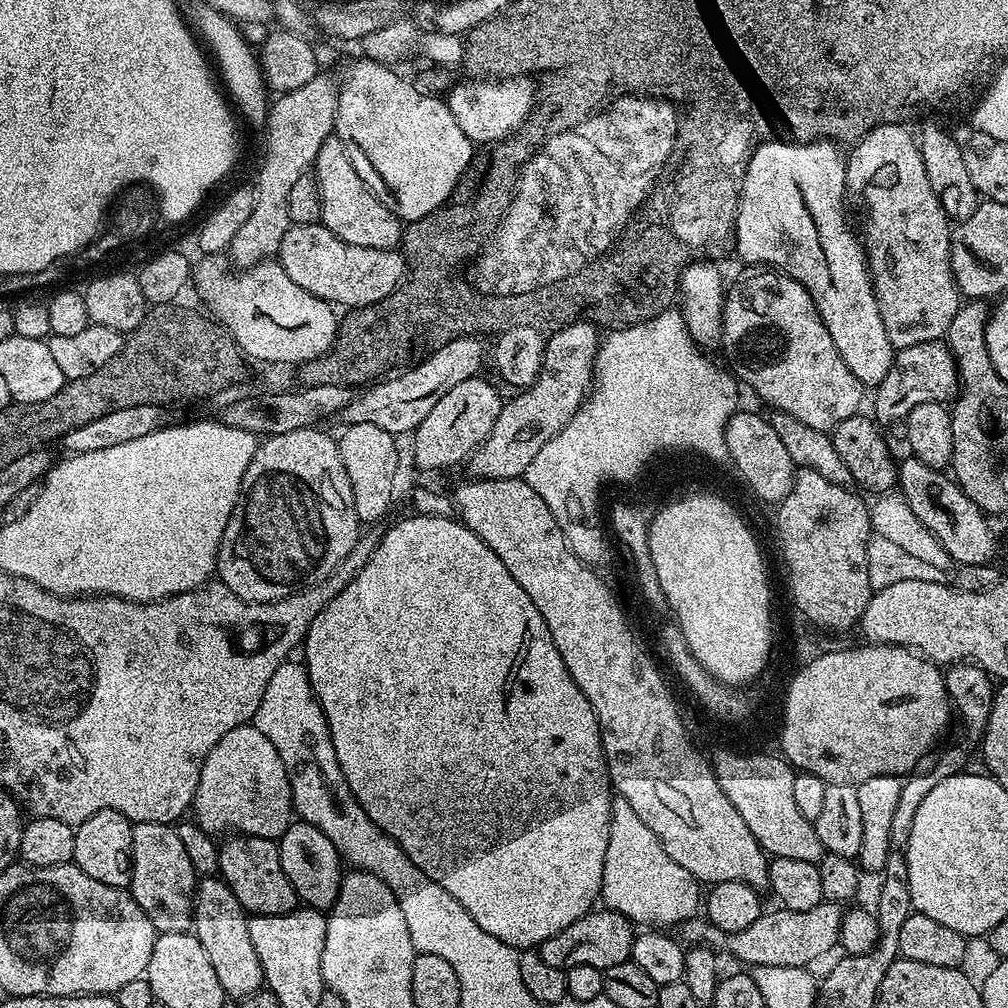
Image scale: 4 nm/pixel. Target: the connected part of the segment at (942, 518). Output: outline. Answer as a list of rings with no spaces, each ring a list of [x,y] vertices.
[[[909,455],[898,464],[898,492],[914,510],[918,522],[938,538],[946,554],[957,565],[987,564],[996,558],[996,532],[988,525],[989,517],[963,492],[951,475],[941,469],[926,466],[916,456]]]

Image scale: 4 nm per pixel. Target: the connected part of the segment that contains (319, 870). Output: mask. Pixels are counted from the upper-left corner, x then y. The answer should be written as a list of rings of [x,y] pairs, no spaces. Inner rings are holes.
[[[297,819],[278,837],[278,843],[282,870],[286,870],[290,886],[294,886],[297,901],[309,908],[331,910],[338,898],[338,890],[346,871],[340,851],[336,849],[334,842],[330,842],[330,838],[326,838],[326,834],[318,830],[318,826]]]

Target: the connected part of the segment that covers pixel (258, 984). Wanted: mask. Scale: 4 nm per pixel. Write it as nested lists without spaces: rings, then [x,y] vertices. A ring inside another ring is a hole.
[[[219,875],[205,876],[197,883],[194,889],[194,934],[198,942],[202,942],[202,950],[206,950],[210,958],[210,966],[214,966],[214,974],[218,974],[218,982],[222,982],[225,997],[232,999],[233,996],[233,1001],[236,1002],[265,987],[262,962],[258,962],[254,942],[250,942],[249,919],[249,913],[245,912],[238,898],[234,898],[234,890],[230,890],[230,886],[226,886],[226,882],[221,880]]]

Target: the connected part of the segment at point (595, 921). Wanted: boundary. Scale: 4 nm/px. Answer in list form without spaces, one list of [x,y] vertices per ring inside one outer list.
[[[600,906],[578,918],[578,922],[570,922],[566,930],[558,930],[554,938],[546,938],[538,951],[550,966],[565,970],[570,966],[594,966],[603,969],[618,966],[618,962],[626,962],[632,954],[632,943],[637,935],[632,929],[632,923],[633,921],[621,912]]]

